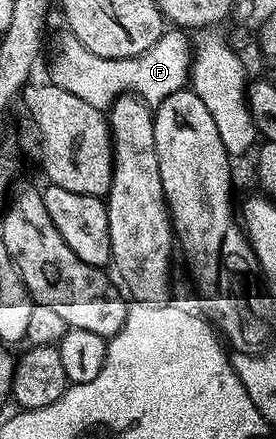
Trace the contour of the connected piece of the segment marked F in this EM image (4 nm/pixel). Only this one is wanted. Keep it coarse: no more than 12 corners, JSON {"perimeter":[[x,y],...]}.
{"perimeter":[[62,33],[52,84],[108,111],[117,97],[156,107],[186,88],[191,41],[103,59]]}

